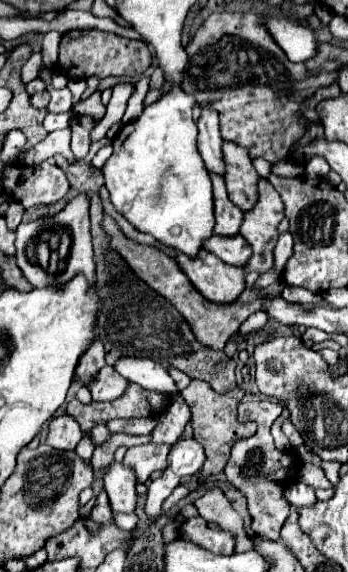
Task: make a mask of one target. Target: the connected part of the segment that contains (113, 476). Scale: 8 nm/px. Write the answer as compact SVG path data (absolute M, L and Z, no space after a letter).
M112 460L104 474L104 490L108 492L114 512L134 512L136 508L136 472L122 462Z

